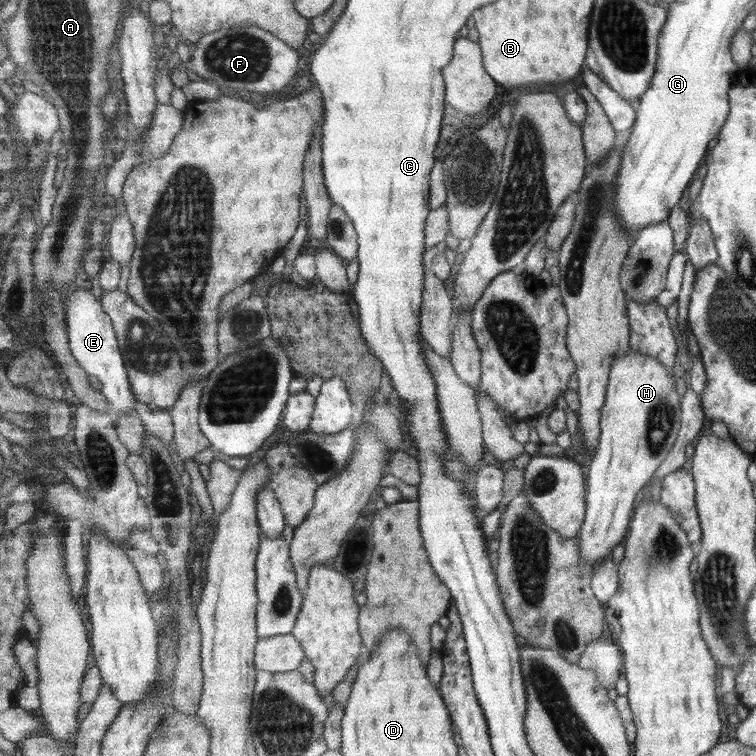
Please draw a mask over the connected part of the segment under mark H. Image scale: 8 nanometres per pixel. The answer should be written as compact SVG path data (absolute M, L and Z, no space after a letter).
M631 351L611 363L605 403L598 420L601 434L598 436L591 462L586 467L586 510L577 536L580 540L580 561L594 566L597 561L609 556L614 546L621 542L621 536L626 536L627 525L633 512L631 504L637 492L650 482L653 473L673 446L680 425L679 415L679 396L675 389L674 377L672 379L657 360Z

